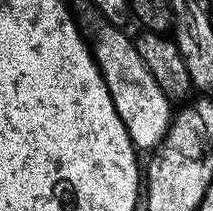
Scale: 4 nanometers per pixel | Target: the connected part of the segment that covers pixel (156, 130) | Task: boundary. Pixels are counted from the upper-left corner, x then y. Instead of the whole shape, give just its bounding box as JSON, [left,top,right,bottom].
[91,26,175,152]

